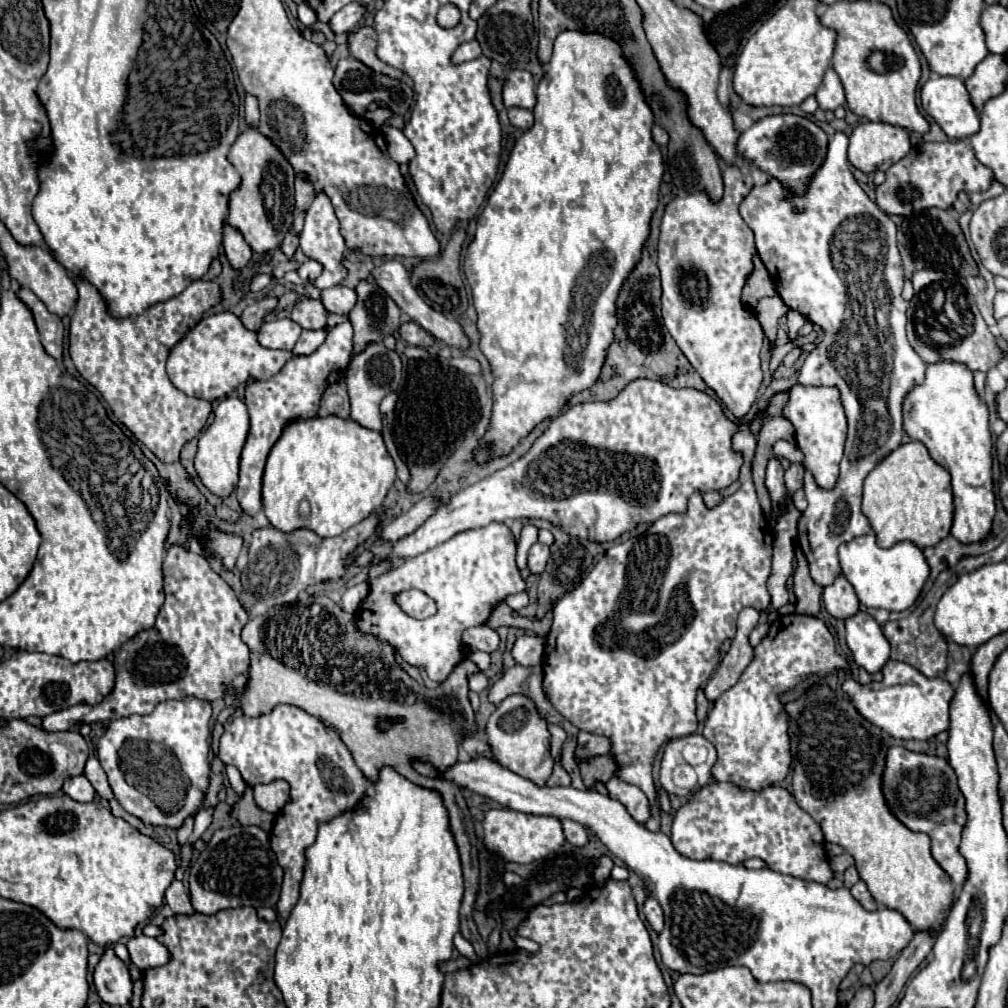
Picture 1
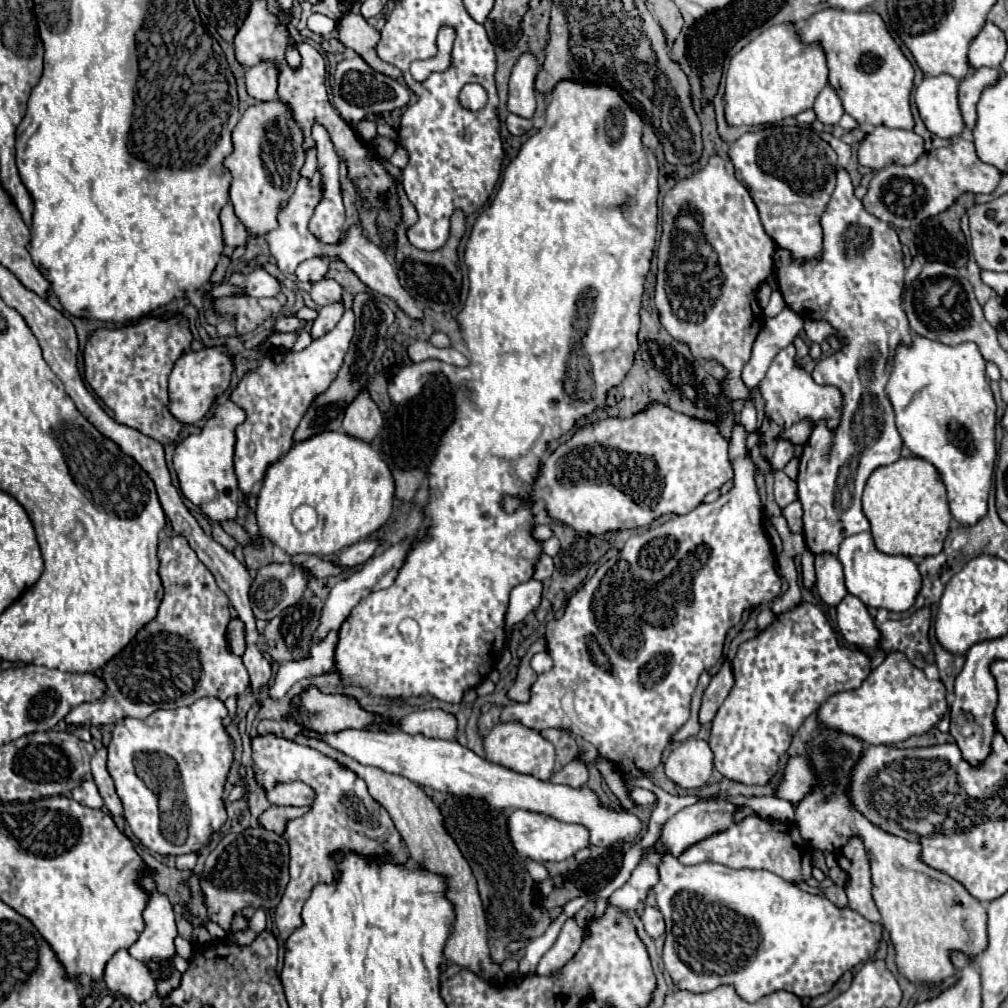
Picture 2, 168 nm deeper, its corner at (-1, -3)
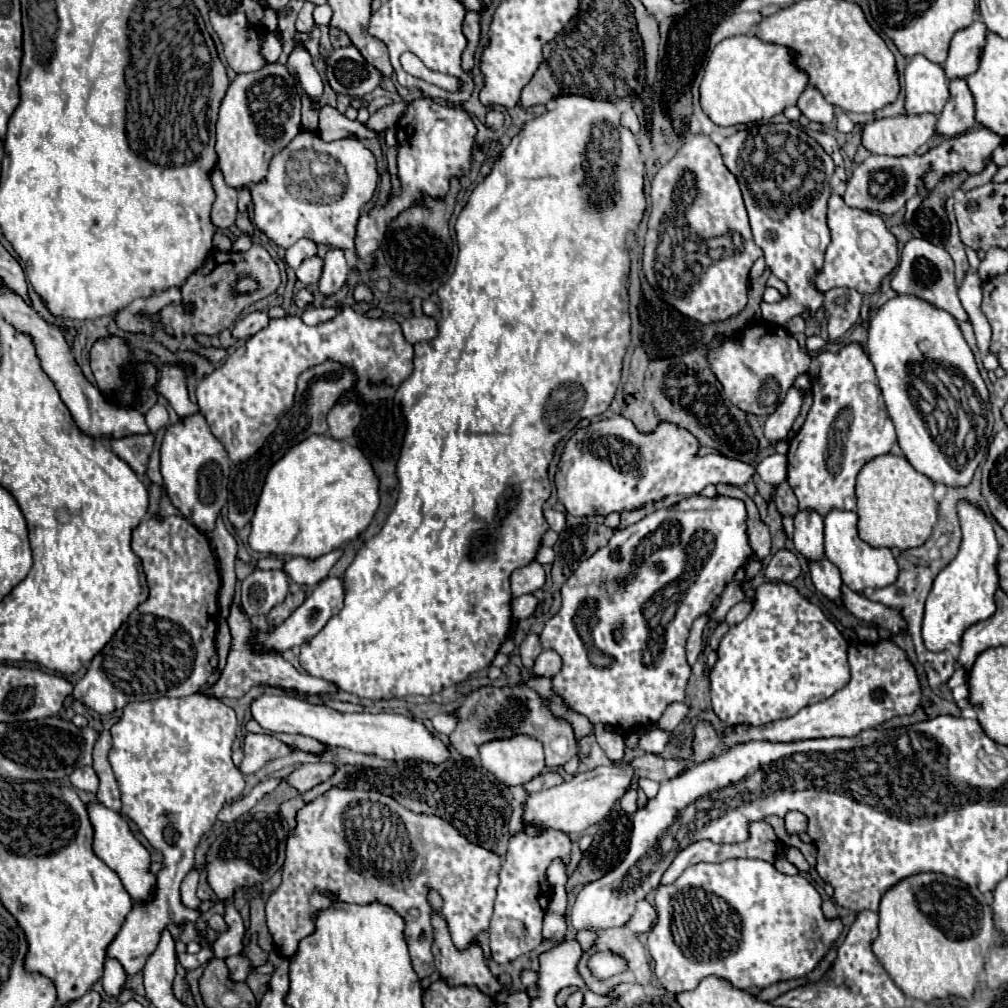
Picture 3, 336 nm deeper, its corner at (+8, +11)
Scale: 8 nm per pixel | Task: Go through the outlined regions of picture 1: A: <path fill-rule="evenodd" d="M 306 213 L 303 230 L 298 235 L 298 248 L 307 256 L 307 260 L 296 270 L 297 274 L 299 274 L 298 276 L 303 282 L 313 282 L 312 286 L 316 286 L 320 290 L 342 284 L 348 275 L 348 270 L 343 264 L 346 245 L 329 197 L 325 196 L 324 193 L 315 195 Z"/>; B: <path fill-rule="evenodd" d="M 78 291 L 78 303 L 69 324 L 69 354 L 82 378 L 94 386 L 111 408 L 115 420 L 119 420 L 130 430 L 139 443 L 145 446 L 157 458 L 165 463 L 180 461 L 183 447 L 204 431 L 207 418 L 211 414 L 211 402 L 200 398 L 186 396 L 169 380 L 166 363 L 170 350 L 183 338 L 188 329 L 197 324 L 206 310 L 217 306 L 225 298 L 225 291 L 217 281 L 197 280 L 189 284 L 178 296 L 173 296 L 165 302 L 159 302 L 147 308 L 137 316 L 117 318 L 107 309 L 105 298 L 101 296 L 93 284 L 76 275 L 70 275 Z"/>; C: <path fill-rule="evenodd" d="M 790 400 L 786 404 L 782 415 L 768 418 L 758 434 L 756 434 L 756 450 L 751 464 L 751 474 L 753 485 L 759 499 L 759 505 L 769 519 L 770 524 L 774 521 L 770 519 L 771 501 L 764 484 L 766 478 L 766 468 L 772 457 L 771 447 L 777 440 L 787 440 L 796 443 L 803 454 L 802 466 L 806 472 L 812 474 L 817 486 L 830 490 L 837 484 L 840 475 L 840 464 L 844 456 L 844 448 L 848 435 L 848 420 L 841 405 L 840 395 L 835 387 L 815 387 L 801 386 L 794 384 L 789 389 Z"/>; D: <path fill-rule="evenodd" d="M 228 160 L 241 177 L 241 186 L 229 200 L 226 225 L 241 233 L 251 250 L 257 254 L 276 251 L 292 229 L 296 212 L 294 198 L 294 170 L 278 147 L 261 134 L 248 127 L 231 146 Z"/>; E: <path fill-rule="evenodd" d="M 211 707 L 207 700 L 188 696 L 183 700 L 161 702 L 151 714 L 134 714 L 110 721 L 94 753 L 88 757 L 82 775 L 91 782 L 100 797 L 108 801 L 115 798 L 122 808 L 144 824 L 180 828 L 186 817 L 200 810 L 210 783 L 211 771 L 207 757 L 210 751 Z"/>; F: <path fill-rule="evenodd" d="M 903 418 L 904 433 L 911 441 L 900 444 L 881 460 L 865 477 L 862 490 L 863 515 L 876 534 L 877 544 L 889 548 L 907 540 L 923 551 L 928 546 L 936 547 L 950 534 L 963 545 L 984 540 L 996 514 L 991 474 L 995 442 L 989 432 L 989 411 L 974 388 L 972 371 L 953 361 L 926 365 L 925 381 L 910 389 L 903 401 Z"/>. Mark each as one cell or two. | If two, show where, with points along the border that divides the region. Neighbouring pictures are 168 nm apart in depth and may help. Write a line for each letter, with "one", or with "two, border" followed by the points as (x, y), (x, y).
A: two, border (307, 259), (314, 259), (322, 268), (321, 273), (313, 282)
B: one
C: two, border (782, 415), (794, 428), (795, 442)
D: one
E: two, border (94, 752), (105, 775), (114, 797)
F: two, border (911, 440), (916, 439), (920, 441), (928, 453), (948, 472), (954, 506), (950, 533)

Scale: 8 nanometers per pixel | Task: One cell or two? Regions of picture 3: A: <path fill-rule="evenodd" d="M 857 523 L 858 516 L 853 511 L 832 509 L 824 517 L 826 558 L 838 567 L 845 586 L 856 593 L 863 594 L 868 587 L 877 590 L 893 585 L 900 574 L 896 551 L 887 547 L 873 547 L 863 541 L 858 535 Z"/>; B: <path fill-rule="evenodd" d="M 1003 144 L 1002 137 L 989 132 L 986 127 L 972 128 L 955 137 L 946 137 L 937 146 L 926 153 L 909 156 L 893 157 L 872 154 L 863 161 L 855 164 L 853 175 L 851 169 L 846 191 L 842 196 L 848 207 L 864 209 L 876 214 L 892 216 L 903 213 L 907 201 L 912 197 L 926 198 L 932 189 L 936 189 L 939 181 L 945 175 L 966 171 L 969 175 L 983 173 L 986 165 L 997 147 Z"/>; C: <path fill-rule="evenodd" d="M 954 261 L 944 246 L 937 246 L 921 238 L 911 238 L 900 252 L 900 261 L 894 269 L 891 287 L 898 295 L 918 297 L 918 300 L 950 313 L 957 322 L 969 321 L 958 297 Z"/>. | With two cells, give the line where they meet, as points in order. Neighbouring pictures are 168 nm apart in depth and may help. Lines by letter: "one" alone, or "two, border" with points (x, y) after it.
A: one
B: one
C: one

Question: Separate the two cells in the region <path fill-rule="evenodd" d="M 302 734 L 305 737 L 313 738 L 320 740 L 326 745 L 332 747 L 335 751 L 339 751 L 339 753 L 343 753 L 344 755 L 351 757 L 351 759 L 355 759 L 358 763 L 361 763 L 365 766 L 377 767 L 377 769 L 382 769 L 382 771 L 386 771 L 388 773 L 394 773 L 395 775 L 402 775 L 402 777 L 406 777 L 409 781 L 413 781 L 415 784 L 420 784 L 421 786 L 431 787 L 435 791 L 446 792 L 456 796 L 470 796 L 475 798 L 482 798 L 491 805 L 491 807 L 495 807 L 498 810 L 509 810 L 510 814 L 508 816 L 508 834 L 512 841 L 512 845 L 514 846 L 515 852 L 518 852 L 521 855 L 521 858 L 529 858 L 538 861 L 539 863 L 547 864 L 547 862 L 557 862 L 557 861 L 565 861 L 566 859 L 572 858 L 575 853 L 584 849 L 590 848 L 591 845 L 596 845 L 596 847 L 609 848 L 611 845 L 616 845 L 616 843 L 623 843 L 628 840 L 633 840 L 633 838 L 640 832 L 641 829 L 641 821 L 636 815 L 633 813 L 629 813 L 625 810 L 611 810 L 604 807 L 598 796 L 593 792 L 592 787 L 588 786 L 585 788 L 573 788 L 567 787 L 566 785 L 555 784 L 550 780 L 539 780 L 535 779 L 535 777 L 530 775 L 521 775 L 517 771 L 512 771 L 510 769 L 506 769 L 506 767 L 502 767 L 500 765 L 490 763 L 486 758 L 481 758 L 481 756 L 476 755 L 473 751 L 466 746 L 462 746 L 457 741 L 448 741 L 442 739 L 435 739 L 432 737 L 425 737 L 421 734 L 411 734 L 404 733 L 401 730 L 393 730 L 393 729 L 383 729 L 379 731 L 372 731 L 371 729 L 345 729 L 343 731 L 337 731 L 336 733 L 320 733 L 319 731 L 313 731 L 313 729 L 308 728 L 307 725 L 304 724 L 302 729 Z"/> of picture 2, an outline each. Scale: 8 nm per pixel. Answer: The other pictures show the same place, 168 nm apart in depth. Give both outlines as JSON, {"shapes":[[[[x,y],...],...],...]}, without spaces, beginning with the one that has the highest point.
{"shapes":[[[[305,724],[302,734],[326,743],[335,751],[355,759],[362,765],[402,775],[417,785],[431,787],[435,791],[482,798],[498,810],[523,809],[549,815],[550,818],[561,819],[566,823],[580,823],[590,832],[590,843],[596,847],[605,849],[616,843],[633,840],[641,829],[641,821],[636,815],[623,809],[614,811],[604,807],[590,786],[573,788],[552,783],[550,780],[521,775],[517,771],[490,763],[457,741],[435,739],[393,729],[372,731],[350,728],[336,733],[320,733]]],[[[523,809],[510,811],[507,825],[515,852],[518,852],[521,858],[534,859],[539,863],[565,861],[578,851],[591,846],[590,832],[580,823],[566,823],[535,811]]]]}

